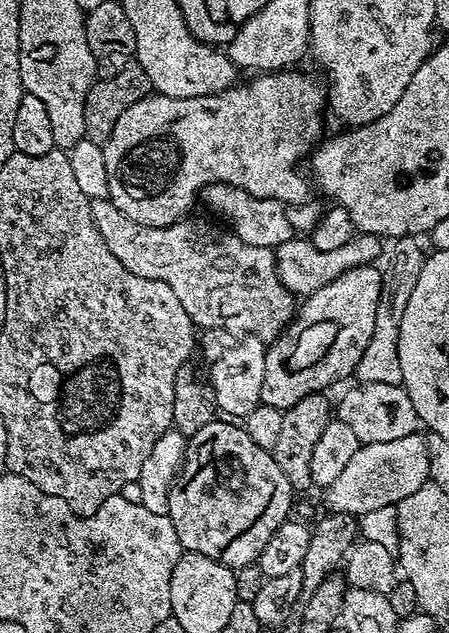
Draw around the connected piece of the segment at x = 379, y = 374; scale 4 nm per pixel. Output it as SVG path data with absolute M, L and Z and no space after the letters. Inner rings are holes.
M402 236L393 248L393 261L389 272L384 273L379 298L379 310L375 310L375 330L371 330L371 342L363 350L363 358L357 363L356 379L362 384L383 382L384 384L401 384L403 366L399 366L399 326L403 326L403 314L407 311L407 301L415 282L419 282L419 270L423 270L426 249L421 249L422 241L416 236Z

